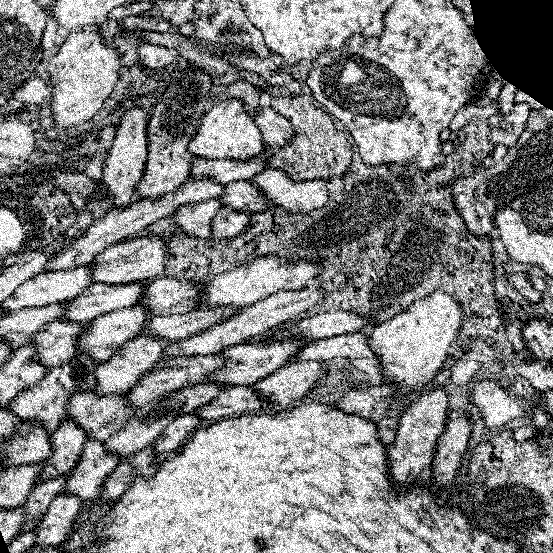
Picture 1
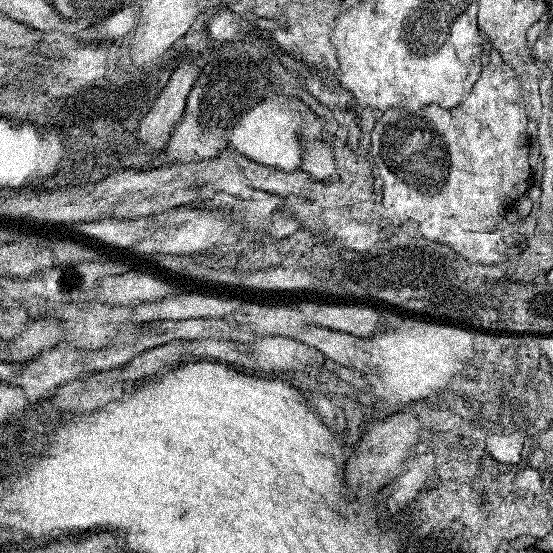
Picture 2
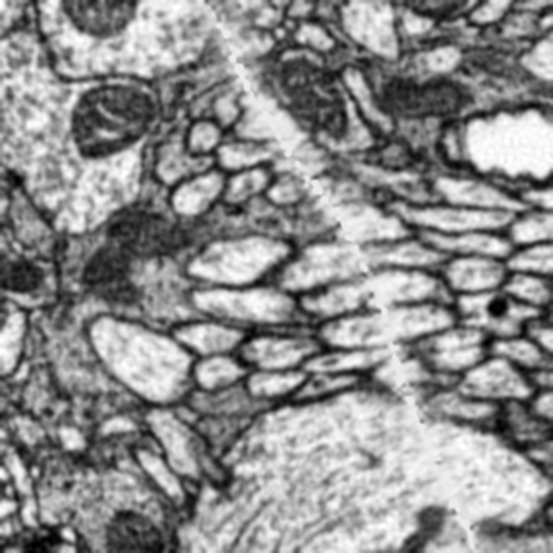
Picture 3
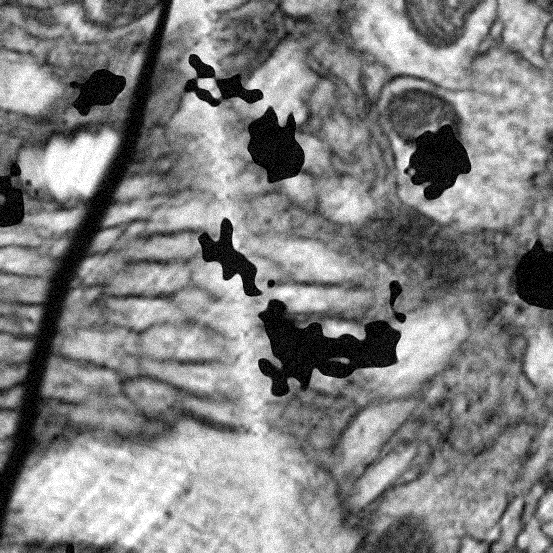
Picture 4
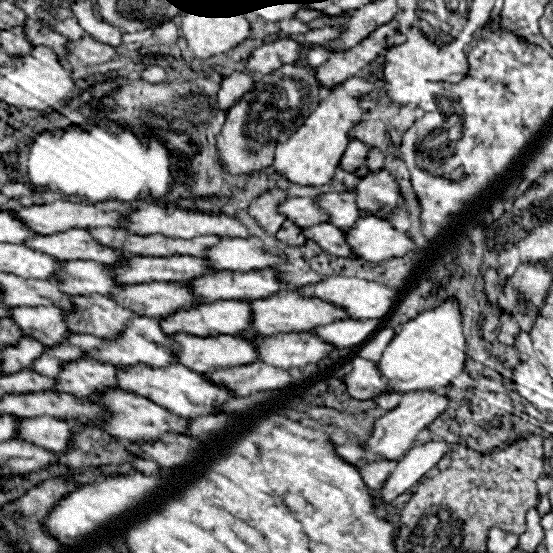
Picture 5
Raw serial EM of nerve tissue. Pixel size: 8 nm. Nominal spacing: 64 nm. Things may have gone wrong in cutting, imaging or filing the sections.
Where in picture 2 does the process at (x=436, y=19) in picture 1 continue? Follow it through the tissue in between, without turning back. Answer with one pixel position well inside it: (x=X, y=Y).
(x=469, y=167)

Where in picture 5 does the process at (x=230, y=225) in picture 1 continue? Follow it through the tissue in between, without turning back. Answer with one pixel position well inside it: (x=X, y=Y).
(x=290, y=233)

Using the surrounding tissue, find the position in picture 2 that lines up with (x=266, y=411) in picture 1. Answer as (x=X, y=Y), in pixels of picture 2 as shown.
(x=234, y=368)

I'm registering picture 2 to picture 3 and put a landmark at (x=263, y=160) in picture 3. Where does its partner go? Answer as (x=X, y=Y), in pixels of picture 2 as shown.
(x=272, y=188)

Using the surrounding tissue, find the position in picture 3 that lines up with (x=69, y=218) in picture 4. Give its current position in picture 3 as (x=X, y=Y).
(x=539, y=196)

